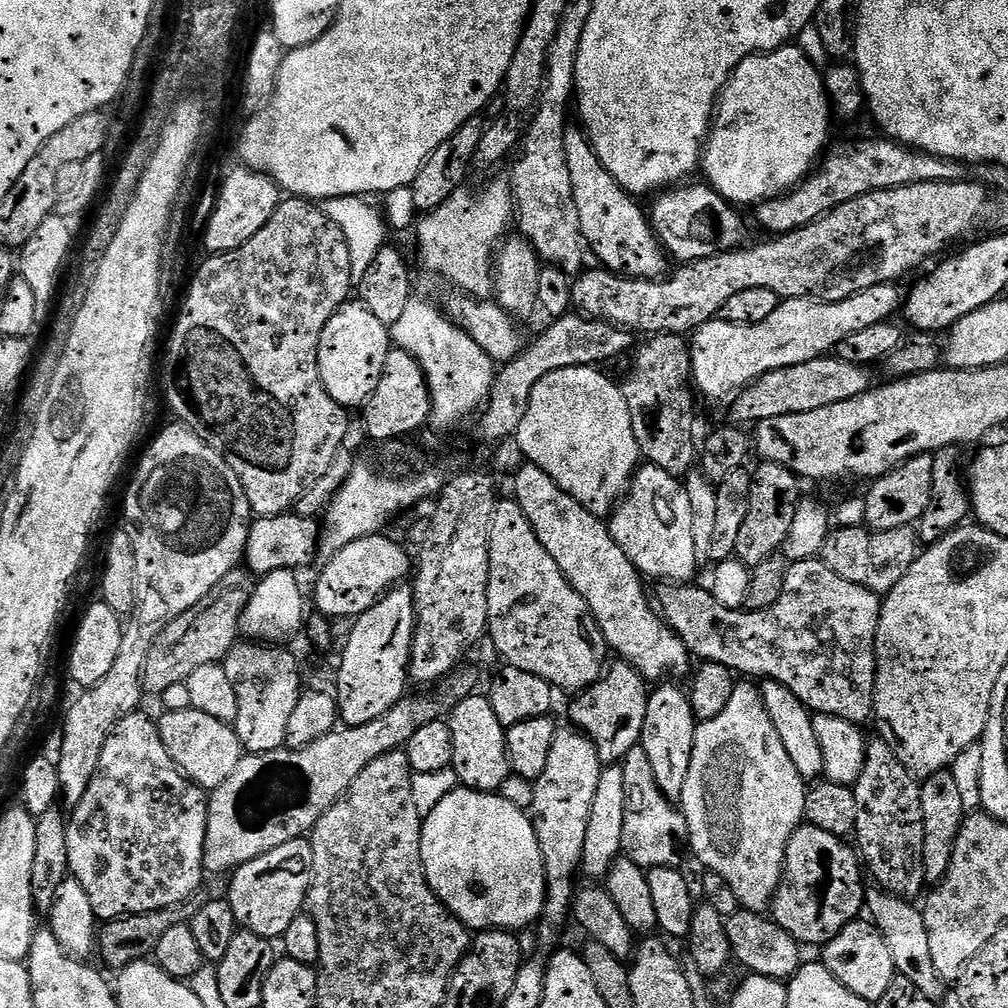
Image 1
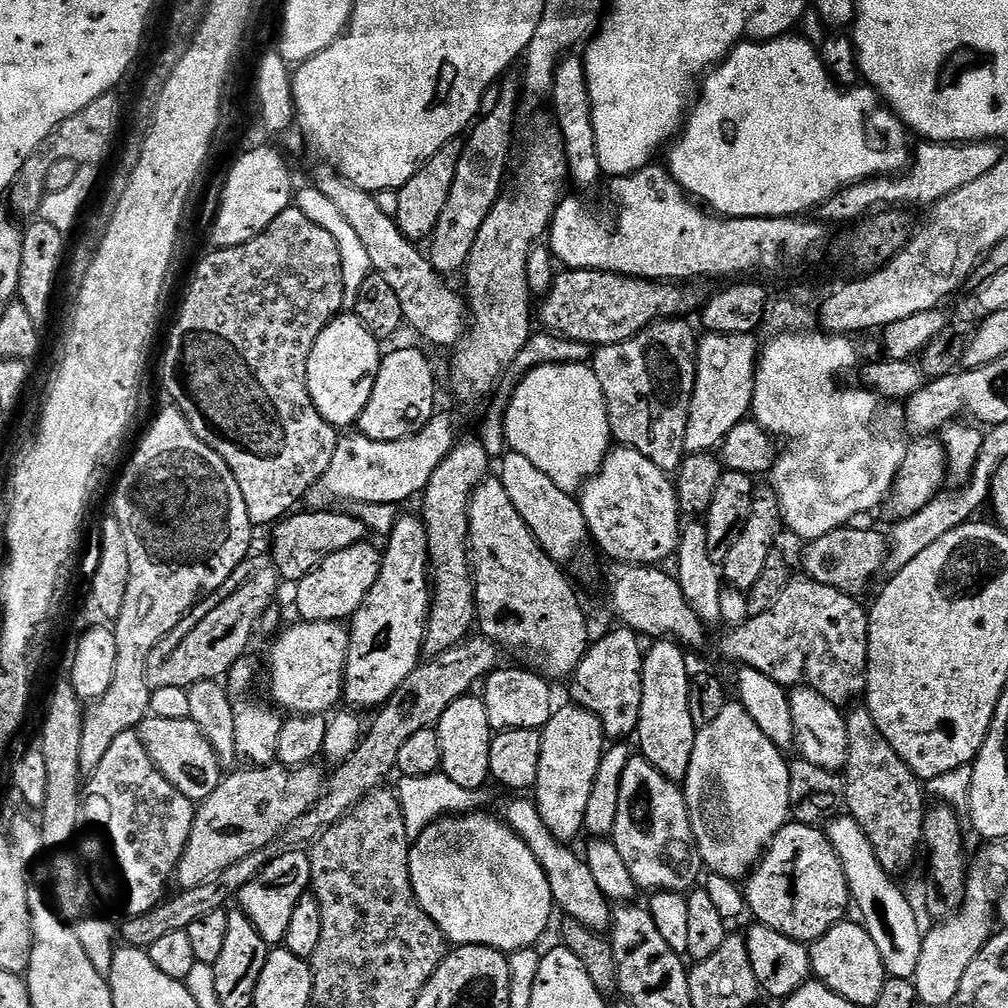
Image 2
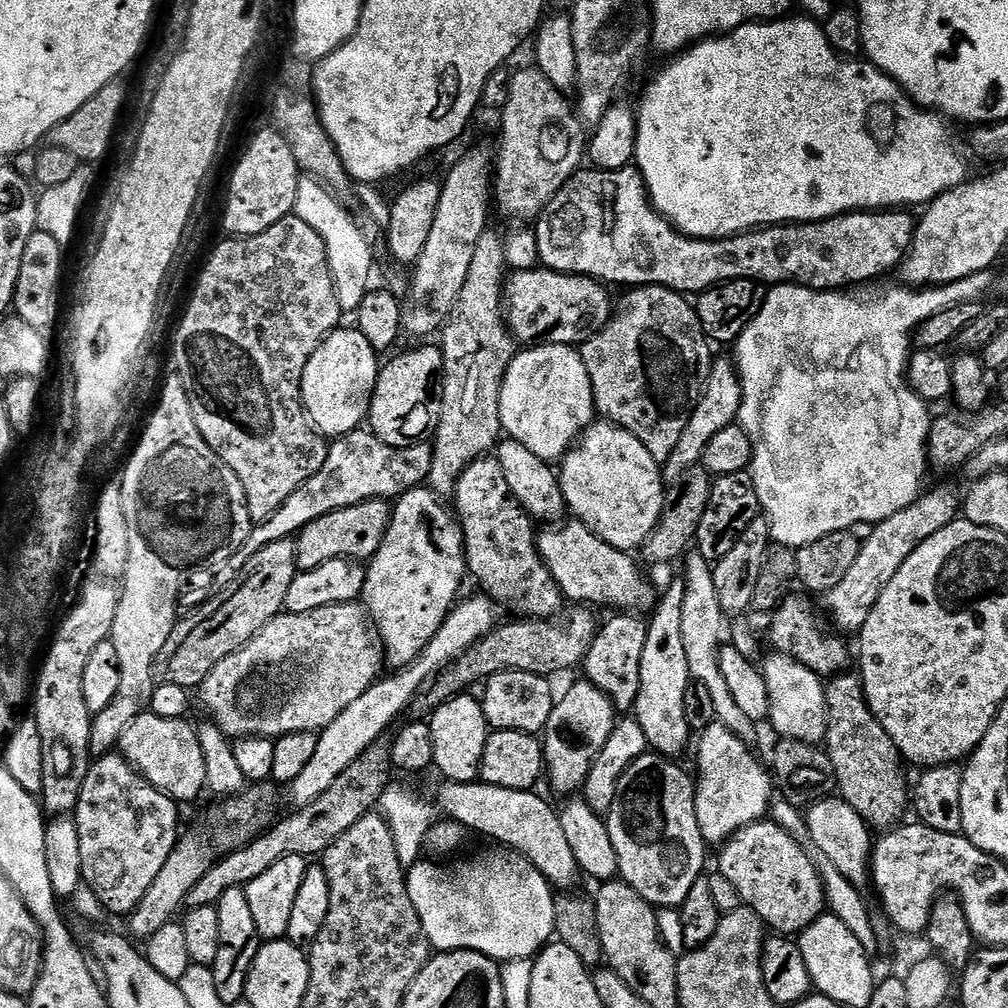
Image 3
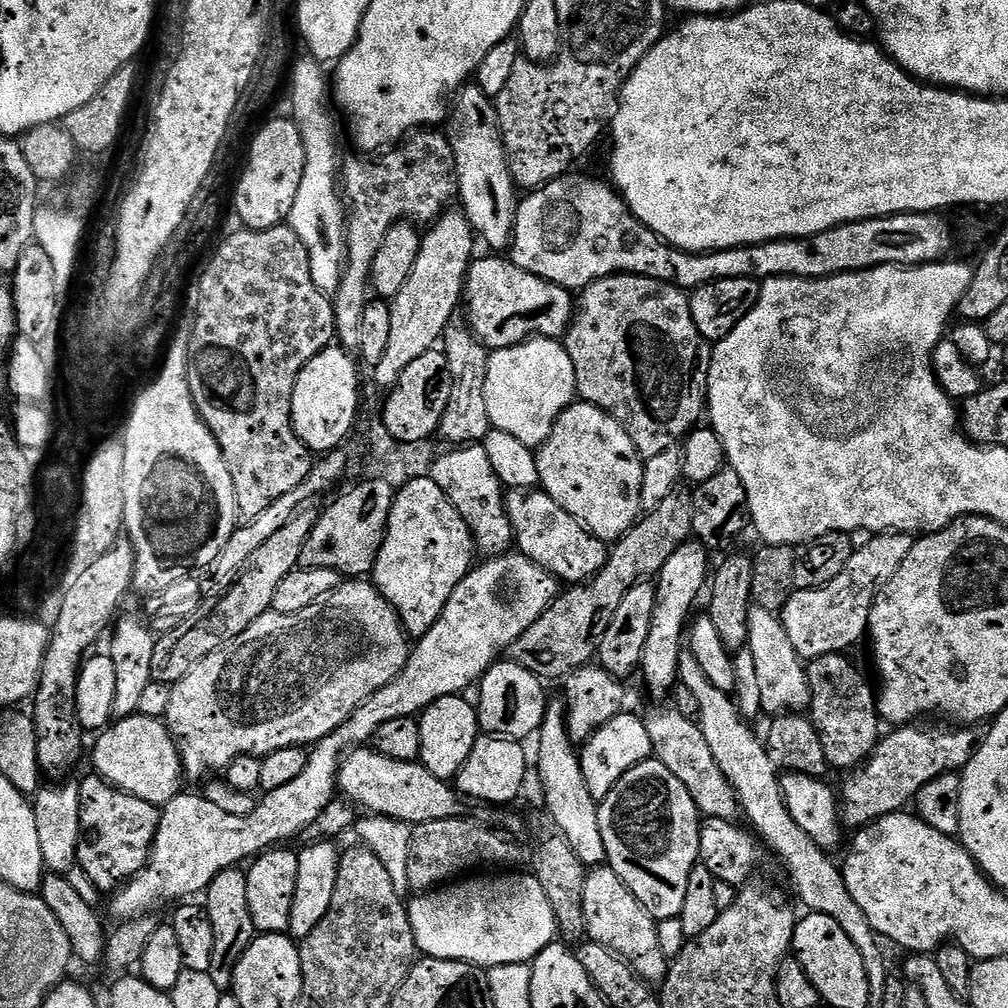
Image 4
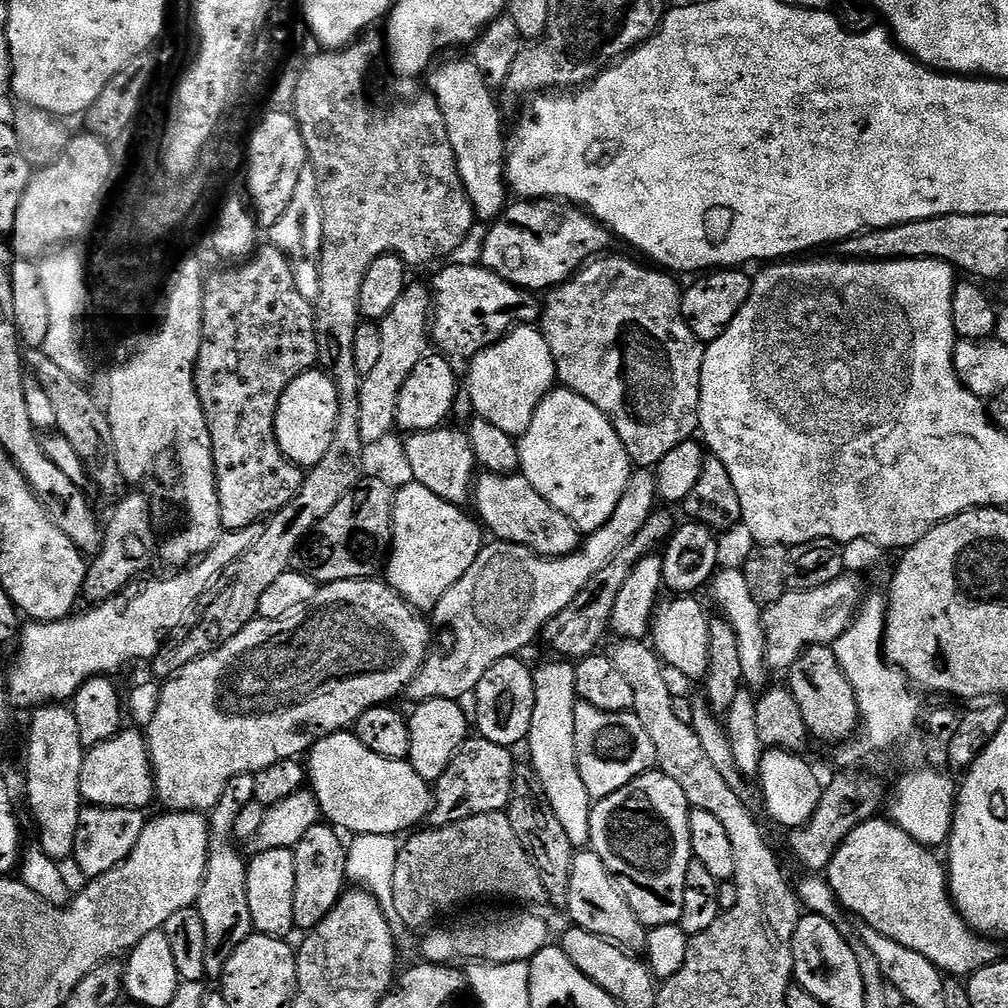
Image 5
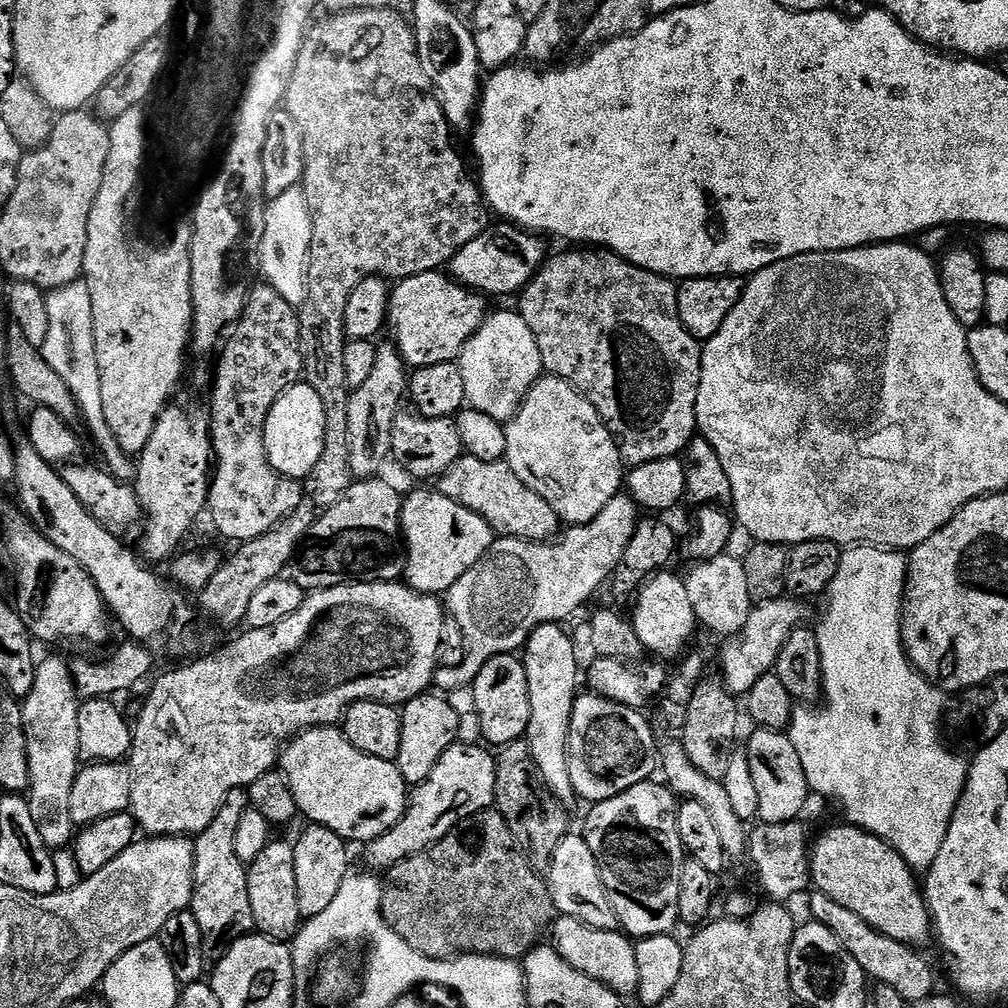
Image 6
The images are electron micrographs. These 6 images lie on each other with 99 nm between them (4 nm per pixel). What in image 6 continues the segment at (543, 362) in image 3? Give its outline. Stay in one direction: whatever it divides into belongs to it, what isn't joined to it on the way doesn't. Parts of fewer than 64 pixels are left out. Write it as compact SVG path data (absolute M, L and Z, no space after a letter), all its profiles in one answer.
M519 311L494 312L472 335L470 342L466 342L458 363L462 370L462 386L466 386L467 407L507 422L515 418L532 387L542 378L544 363L538 342Z

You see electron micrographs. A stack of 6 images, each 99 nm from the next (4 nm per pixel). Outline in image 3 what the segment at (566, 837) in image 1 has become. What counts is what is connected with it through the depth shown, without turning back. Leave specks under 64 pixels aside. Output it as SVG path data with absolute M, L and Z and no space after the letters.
M579 683L570 685L568 693L553 703L552 713L542 733L546 780L563 798L571 797L583 789L602 746L606 746L606 738L610 738L618 723L618 713L612 700L606 698L598 686Z

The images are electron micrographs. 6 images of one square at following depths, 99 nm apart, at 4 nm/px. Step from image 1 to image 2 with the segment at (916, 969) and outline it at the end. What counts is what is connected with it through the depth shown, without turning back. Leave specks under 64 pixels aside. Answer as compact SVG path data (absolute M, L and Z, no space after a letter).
M841 814L827 825L826 835L832 848L838 854L842 870L846 874L848 889L852 895L852 904L860 911L859 919L864 928L874 938L874 946L878 946L878 954L882 954L884 971L891 978L912 980L916 975L918 954L922 954L924 932L920 928L920 920L908 901L908 896L895 884L893 873L885 871L882 862L878 862L878 854L874 854L874 846L870 846L870 838L858 826L853 816Z

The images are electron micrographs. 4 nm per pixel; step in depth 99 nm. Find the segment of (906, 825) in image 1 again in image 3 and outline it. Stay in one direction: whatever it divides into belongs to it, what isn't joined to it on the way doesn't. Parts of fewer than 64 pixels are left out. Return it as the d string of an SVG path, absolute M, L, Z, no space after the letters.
M848 675L831 677L824 689L828 711L828 733L824 744L836 771L838 796L858 810L869 829L891 830L905 819L904 811L908 812L910 808L910 784L904 781L905 765L890 734L886 734L874 718L859 675Z

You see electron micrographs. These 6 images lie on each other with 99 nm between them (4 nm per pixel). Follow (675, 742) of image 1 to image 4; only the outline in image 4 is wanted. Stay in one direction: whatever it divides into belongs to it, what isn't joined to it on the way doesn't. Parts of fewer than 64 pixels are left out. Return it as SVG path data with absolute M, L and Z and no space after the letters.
M693 538L687 544L678 546L678 550L674 550L673 557L666 562L666 566L662 566L659 576L655 577L654 618L650 618L650 638L646 638L646 650L642 654L640 668L642 676L644 672L644 684L648 687L649 694L656 700L667 701L670 693L677 687L682 651L680 640L682 644L696 599L699 596L701 599L705 595L706 585L710 580L708 559L710 559L708 549Z

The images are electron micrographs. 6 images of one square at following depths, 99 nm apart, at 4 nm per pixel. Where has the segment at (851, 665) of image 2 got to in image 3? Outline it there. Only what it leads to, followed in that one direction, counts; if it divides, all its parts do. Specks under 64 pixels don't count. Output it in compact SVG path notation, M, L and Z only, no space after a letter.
M789 594L779 608L771 613L772 625L768 628L768 640L775 651L781 656L794 658L810 671L818 673L822 678L841 675L848 664L848 648L839 640L841 637L835 631L827 632L820 628L820 620L812 609L809 597Z

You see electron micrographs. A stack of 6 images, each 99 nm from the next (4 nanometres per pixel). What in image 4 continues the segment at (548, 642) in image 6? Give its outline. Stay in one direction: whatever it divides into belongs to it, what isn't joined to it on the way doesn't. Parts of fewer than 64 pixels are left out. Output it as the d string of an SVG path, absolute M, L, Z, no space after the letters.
M549 703L538 733L540 749L534 752L534 768L535 771L536 768L540 771L540 784L544 787L544 804L548 807L545 808L547 815L554 818L566 842L570 842L570 850L574 850L574 854L578 854L578 858L584 863L584 867L591 870L605 863L606 845L602 843L602 826L598 826L598 801L590 794L586 778L582 778L577 747L568 737L565 711L563 703Z

